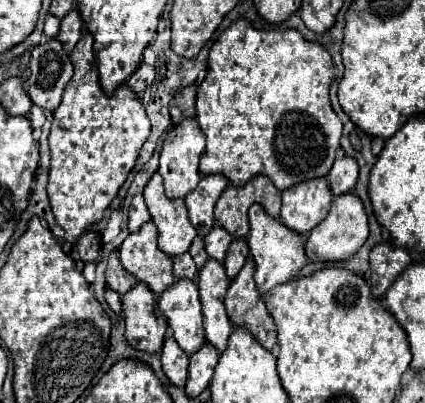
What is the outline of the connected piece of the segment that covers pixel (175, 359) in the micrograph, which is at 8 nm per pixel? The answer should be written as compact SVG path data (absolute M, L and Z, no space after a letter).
M167 337L161 349L161 363L163 371L169 377L169 381L177 387L183 387L187 381L187 365L189 365L189 355L177 345L175 337Z

